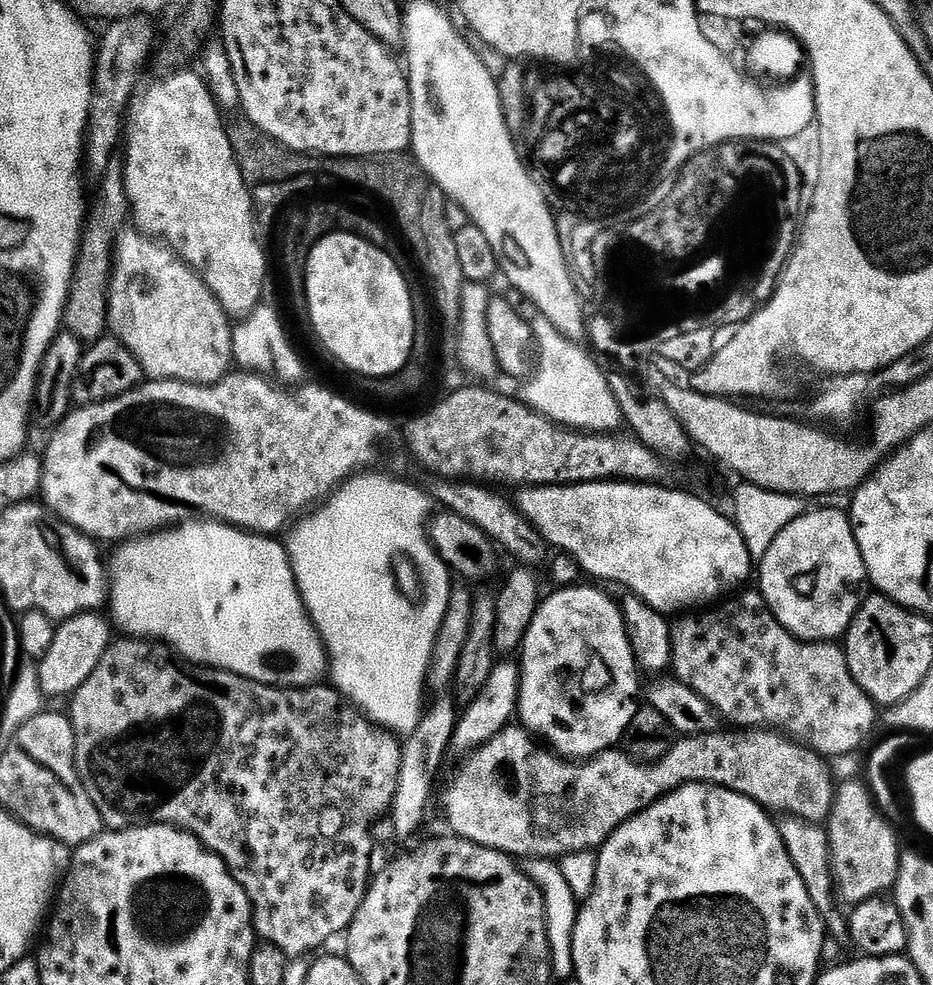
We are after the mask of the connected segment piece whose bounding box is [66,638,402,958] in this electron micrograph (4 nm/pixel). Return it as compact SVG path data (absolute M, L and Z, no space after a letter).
M127 638L128 640L120 640L117 644L109 643L105 647L102 655L97 659L96 668L86 678L86 682L82 682L82 686L78 686L78 690L72 693L70 703L72 705L66 709L67 715L70 717L70 736L76 739L76 776L80 779L80 788L86 794L90 794L90 802L94 802L94 806L98 810L98 814L103 818L105 825L109 829L119 830L122 828L138 828L145 824L166 824L173 828L180 829L181 832L189 832L191 836L195 836L209 852L212 852L220 859L231 876L239 880L244 893L248 895L248 901L252 903L252 923L254 932L257 937L265 944L273 944L278 950L282 950L285 957L288 958L304 958L315 948L320 948L327 942L331 936L347 933L350 922L354 918L354 914L358 914L358 910L362 906L362 898L368 892L370 877L373 875L372 868L372 822L379 818L380 815L387 813L392 807L392 799L396 796L396 787L398 786L398 774L400 773L400 753L402 744L397 737L391 732L385 732L383 728L377 728L363 712L357 710L349 701L345 700L335 687L313 686L311 688L276 688L272 684L259 684L253 680L242 678L233 672L223 672L220 668L206 668L197 666L191 662L185 662L183 659L177 658L172 649L163 642L153 642L148 638Z

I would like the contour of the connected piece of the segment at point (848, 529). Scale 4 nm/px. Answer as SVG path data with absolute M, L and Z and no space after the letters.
M819 506L794 518L794 522L790 522L790 526L774 538L770 550L766 550L764 557L758 561L758 576L759 572L758 591L774 618L791 636L809 642L836 642L847 633L862 603L860 587L868 580L851 519L842 510L826 510Z

